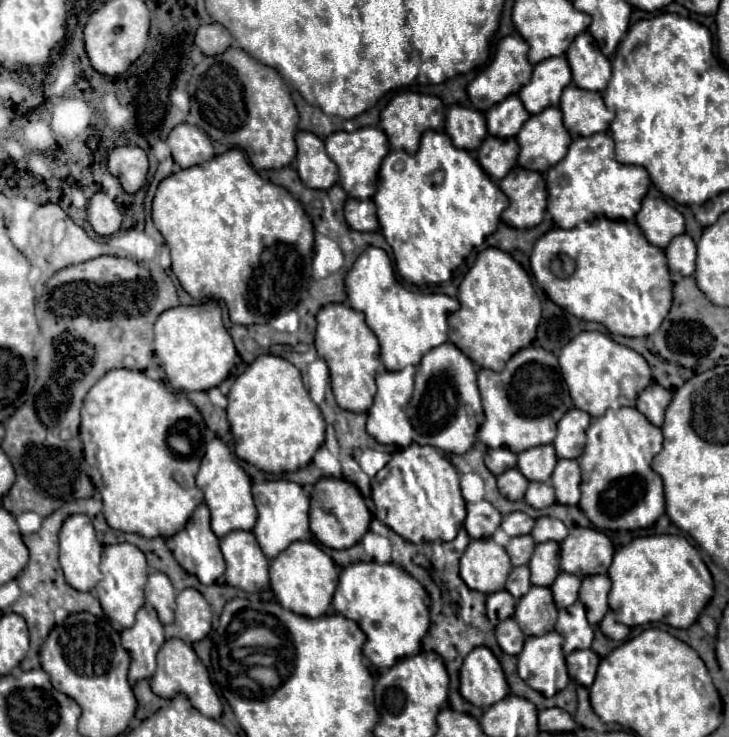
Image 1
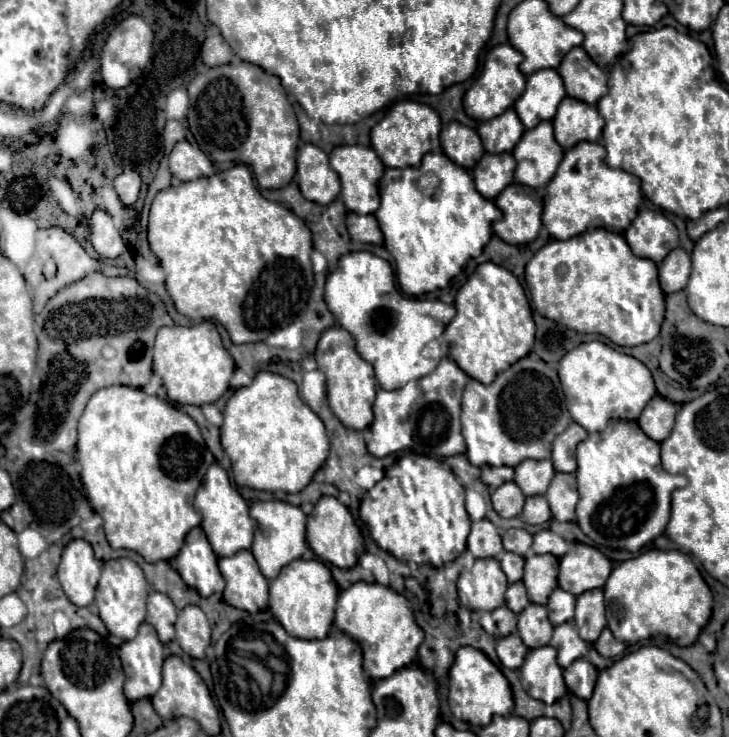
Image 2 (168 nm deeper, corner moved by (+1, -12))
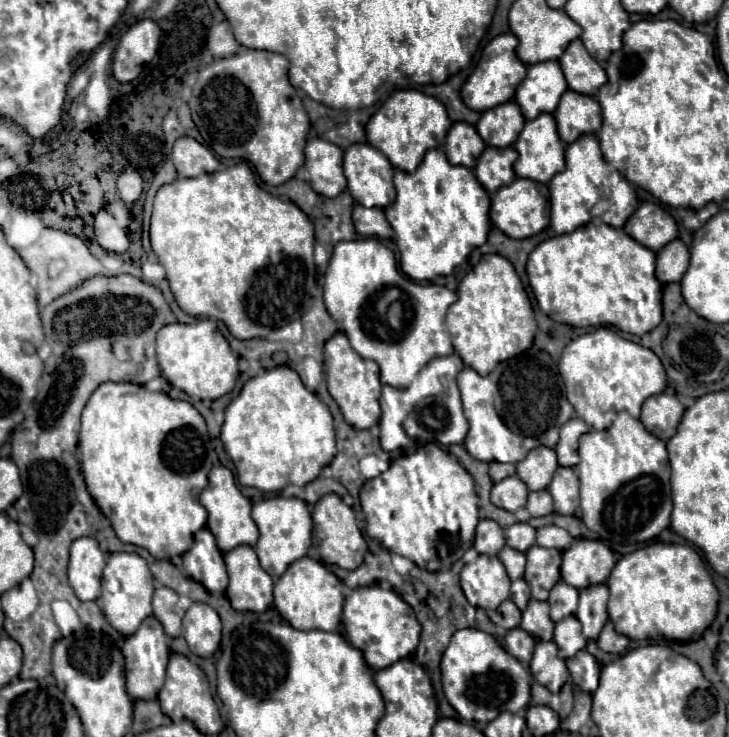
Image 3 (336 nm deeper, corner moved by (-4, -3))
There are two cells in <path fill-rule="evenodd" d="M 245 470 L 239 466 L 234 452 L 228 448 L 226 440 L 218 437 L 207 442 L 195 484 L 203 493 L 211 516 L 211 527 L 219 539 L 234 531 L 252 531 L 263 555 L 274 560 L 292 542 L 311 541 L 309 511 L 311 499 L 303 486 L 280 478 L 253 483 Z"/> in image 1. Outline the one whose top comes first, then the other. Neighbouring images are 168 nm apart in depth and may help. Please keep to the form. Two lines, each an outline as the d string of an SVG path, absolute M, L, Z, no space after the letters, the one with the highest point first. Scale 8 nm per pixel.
M214 437L207 442L195 484L203 493L203 503L210 512L212 530L219 539L230 532L253 530L258 512L254 505L251 491L253 482L250 479L237 463L234 452L228 448L226 440Z
M280 478L267 480L251 485L254 505L258 512L257 521L253 530L263 555L269 561L274 560L286 550L292 542L311 541L312 535L309 528L309 511L311 499L305 493L303 486Z

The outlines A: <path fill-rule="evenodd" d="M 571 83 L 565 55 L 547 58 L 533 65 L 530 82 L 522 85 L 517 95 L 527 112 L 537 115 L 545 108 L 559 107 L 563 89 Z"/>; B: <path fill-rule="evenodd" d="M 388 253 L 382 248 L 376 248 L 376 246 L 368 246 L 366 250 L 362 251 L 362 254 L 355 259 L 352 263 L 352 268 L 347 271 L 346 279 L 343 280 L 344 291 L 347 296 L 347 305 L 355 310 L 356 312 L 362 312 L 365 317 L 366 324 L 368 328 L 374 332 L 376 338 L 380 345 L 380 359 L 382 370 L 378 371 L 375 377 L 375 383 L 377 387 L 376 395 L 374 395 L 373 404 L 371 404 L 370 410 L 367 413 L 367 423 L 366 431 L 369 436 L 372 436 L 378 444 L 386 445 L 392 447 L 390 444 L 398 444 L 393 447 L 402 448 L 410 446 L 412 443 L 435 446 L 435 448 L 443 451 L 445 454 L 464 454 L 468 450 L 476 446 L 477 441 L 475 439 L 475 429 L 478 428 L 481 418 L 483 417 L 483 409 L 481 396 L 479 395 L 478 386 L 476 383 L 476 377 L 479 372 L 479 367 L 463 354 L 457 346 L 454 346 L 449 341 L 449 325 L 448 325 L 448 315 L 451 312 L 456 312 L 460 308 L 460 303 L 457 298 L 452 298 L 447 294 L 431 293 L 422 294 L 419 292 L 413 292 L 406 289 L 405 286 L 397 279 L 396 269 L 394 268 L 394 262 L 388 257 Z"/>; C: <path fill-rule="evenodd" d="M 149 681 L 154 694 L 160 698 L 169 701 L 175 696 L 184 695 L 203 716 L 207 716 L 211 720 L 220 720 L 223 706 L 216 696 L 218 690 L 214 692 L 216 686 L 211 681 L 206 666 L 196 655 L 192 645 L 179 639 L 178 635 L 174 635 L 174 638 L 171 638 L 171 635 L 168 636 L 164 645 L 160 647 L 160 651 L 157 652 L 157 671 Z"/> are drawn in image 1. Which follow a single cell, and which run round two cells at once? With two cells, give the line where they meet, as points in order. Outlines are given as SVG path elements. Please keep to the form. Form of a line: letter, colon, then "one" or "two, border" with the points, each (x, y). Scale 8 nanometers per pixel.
A: one
B: two, border (448, 341), (446, 340), (432, 347), (416, 365), (411, 364), (394, 371), (382, 369)
C: one

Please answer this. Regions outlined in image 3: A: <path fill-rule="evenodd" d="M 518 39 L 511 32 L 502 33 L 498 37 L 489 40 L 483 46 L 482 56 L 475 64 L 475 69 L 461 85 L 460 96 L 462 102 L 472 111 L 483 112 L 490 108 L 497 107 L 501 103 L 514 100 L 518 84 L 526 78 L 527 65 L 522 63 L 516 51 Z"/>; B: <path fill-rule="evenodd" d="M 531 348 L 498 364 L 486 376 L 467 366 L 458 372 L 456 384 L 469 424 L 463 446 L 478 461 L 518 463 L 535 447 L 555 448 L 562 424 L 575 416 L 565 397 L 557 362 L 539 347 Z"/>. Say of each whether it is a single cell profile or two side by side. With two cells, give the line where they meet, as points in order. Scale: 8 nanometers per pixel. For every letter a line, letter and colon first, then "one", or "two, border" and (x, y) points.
A: one
B: one

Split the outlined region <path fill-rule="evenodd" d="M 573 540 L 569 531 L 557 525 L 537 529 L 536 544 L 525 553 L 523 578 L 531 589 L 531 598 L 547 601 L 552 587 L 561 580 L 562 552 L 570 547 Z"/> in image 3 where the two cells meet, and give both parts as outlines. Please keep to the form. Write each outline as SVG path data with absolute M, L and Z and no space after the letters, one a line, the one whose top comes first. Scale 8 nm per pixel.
M546 525L537 529L536 544L540 547L565 551L572 544L574 538L569 531L557 525Z
M534 544L529 551L526 551L525 556L523 578L531 589L531 598L547 601L552 587L561 580L562 552Z

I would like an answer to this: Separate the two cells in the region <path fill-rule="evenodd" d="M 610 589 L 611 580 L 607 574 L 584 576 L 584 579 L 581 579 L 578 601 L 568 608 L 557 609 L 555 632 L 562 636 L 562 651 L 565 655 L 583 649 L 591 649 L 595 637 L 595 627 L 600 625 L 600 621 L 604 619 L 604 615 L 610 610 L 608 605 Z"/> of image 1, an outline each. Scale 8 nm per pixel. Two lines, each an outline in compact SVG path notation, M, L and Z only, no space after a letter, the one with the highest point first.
M607 574L584 576L581 579L578 601L586 609L588 623L593 628L600 625L604 615L608 613L608 594L611 589L611 580Z
M577 601L568 608L557 609L555 632L562 636L562 651L569 655L575 651L591 649L595 628L588 623L586 609Z

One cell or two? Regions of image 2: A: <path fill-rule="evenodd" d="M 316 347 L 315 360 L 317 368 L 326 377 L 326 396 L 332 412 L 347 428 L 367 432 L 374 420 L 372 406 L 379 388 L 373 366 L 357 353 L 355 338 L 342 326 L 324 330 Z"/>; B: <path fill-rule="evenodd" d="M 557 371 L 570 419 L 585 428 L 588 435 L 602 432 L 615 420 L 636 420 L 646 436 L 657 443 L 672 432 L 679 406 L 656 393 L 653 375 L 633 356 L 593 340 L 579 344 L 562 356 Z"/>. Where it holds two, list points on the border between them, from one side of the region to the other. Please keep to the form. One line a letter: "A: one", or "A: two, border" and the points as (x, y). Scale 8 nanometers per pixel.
A: one
B: two, border (656, 393), (641, 410), (636, 421)

